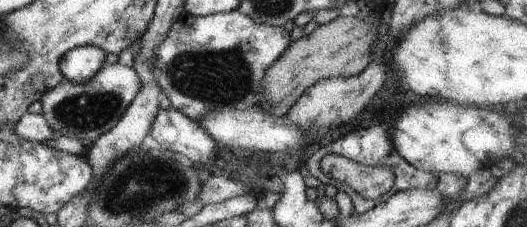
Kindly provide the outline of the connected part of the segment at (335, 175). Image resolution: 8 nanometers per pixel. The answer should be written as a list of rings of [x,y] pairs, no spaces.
[[[337,154],[325,156],[319,163],[319,169],[337,182],[351,186],[363,199],[382,199],[395,184],[395,174],[391,168],[361,165]]]

